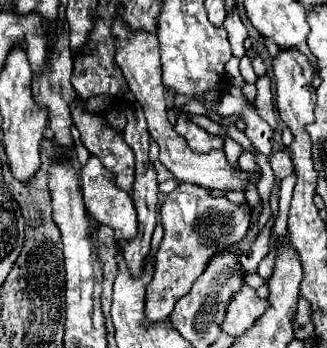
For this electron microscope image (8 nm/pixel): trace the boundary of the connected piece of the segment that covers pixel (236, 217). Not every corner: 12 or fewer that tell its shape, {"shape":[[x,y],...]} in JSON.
{"shape":[[180,183],[160,207],[164,239],[146,285],[162,321],[216,253],[250,227],[248,201]]}

